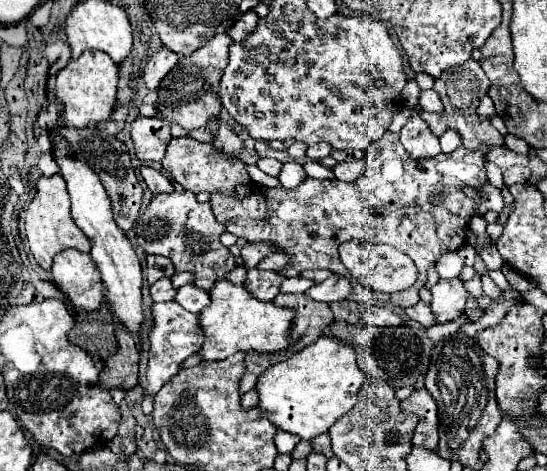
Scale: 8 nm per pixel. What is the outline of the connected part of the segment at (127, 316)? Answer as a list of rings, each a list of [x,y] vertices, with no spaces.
[[[55,142],[61,146],[55,146],[57,154],[57,164],[61,168],[61,174],[67,182],[67,190],[71,196],[71,214],[75,224],[83,230],[83,234],[91,242],[91,258],[99,268],[103,290],[105,290],[105,300],[113,308],[115,316],[127,326],[129,332],[139,334],[141,324],[143,324],[143,310],[141,310],[141,264],[139,258],[125,238],[123,230],[115,224],[113,212],[111,212],[111,200],[99,182],[99,176],[87,168],[87,164],[73,160],[67,150],[67,142]]]

